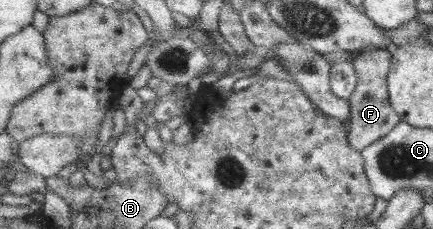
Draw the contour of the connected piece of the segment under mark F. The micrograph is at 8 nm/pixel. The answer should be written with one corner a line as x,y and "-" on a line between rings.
370,48
354,56
352,61
358,76
355,89
348,99
350,130
346,138
348,144
359,152
380,137
385,137
400,122
398,113
391,107
387,89
391,57
387,49

